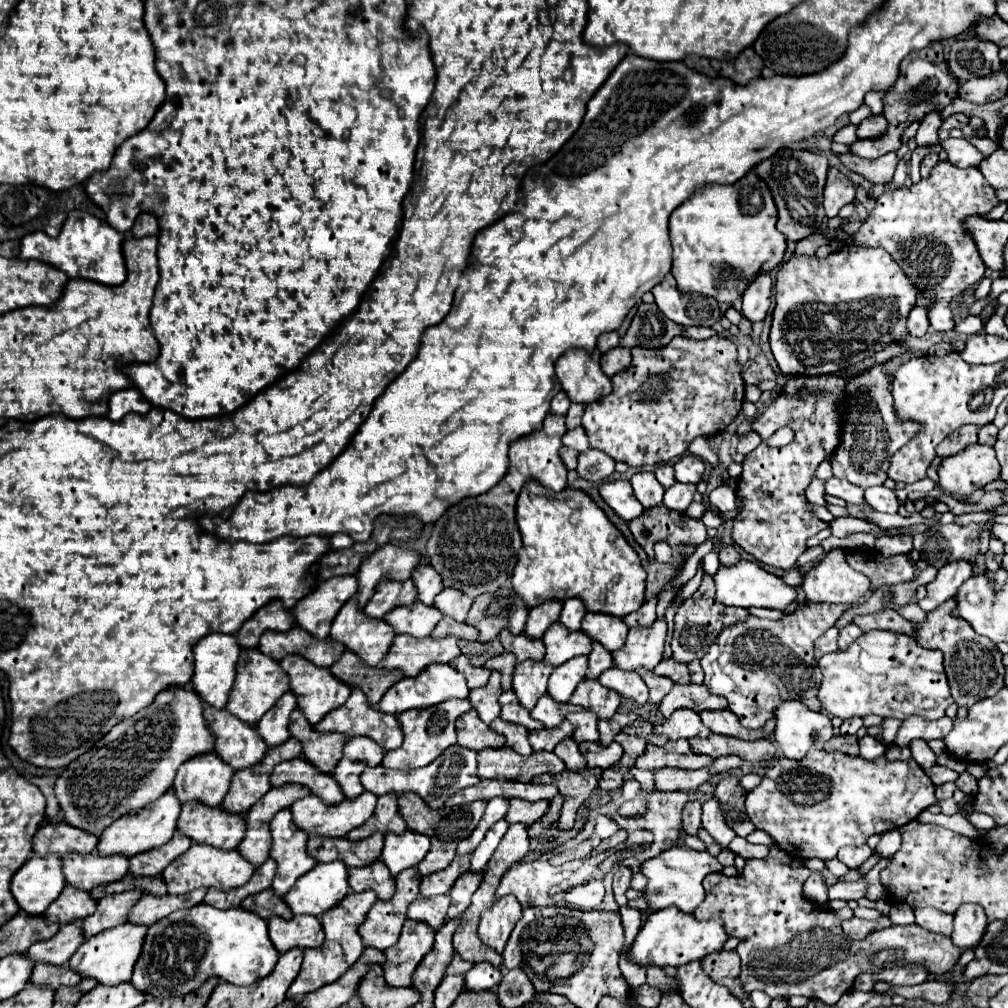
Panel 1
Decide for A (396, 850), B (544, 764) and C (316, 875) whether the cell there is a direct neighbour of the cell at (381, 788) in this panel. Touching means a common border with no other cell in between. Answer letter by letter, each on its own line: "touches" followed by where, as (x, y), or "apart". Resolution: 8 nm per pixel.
A: apart
B: touches (476, 766)
C: apart

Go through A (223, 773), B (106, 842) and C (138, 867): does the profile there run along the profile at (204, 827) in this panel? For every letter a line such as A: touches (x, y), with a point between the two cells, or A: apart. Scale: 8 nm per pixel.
A: touches (203, 803)
B: touches (178, 816)
C: touches (185, 837)

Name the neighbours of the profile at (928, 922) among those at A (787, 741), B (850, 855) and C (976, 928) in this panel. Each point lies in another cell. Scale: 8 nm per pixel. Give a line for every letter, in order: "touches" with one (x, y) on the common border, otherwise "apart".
A: apart
B: apart
C: touches (952, 925)

